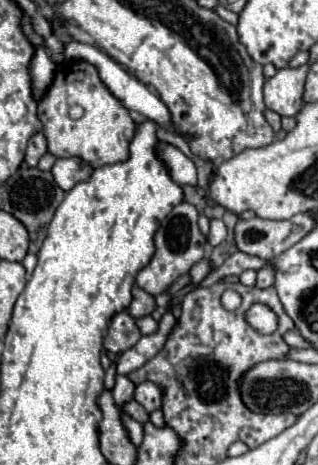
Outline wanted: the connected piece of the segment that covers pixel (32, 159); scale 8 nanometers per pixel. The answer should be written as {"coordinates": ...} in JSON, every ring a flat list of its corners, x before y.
{"coordinates":[[36,132,32,138,30,138,30,142,28,142,28,150,26,150,26,164,28,166,36,166,38,164,38,160,40,160,40,156,42,154,46,154,46,138,44,138,44,134,42,132]]}

